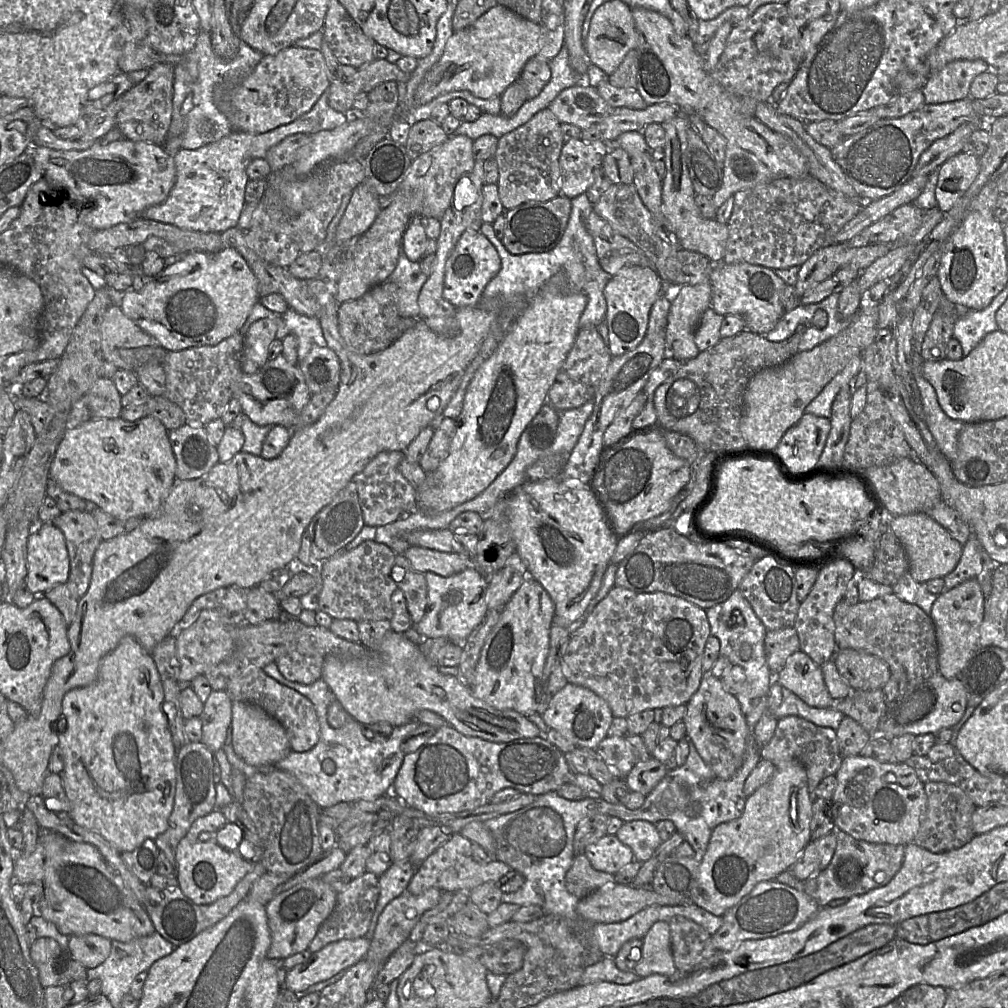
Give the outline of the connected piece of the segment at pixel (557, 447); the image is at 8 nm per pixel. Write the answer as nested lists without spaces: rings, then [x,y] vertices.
[[[593,400],[584,405],[559,412],[559,425],[557,437],[551,450],[566,455],[566,460],[570,452],[575,447],[587,419],[594,409]]]

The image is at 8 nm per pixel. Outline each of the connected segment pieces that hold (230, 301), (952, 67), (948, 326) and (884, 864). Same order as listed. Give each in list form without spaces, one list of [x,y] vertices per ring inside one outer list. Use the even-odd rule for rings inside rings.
[[[233,247],[216,253],[187,253],[165,266],[162,272],[138,291],[121,296],[121,310],[142,331],[155,338],[168,352],[198,346],[213,346],[231,337],[245,324],[259,302],[259,283],[246,260]]]
[[[955,60],[931,73],[921,89],[925,104],[962,100],[970,96],[972,80],[990,69],[983,60]]]
[[[943,297],[933,315],[930,326],[920,347],[925,361],[941,361],[947,357],[947,346],[958,320],[958,307]]]
[[[837,830],[837,843],[829,865],[805,881],[804,892],[820,907],[828,906],[838,898],[852,898],[874,888],[886,885],[900,870],[905,857],[905,845],[874,843],[855,839],[846,832]]]

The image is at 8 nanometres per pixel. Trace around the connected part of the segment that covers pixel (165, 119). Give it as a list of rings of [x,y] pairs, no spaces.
[[[158,63],[149,70],[142,82],[135,84],[116,101],[120,101],[116,128],[121,131],[124,139],[164,145],[172,121],[173,97],[174,66]]]

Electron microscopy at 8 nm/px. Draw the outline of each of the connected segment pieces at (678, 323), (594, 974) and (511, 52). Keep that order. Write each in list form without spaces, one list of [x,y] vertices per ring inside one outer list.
[[[710,280],[681,286],[672,295],[665,328],[665,343],[671,357],[688,361],[700,353],[695,343],[695,330],[703,313],[711,307],[711,300]]]
[[[603,957],[600,961],[585,968],[580,978],[579,985],[585,986],[599,982],[628,985],[639,979],[640,977],[632,972],[619,970],[612,957]]]
[[[495,6],[467,28],[453,32],[440,59],[429,69],[417,65],[406,84],[404,108],[398,107],[396,121],[419,106],[447,92],[466,90],[481,99],[500,98],[516,82],[525,64],[541,46],[541,27],[503,6]]]

